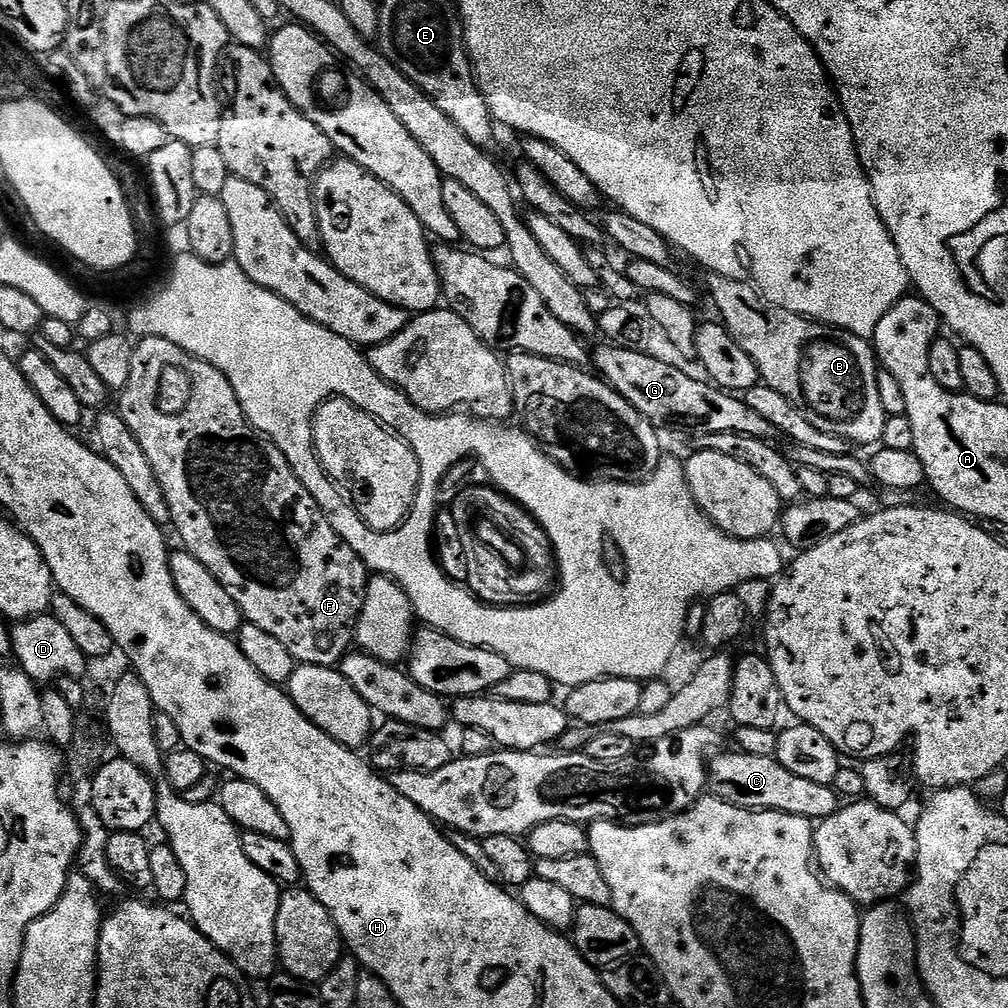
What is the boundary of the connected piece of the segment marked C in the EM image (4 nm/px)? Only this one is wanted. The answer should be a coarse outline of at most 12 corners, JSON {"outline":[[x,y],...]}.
{"outline":[[775,756],[711,757],[717,798],[819,822],[841,808],[833,785]]}

